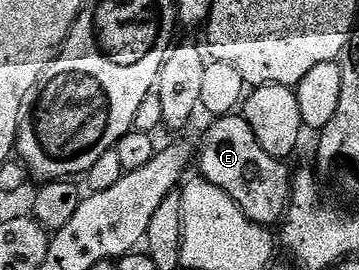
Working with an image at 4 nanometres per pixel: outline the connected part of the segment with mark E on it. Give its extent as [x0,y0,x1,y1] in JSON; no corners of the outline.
[198,115,293,227]

